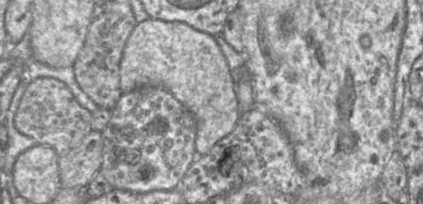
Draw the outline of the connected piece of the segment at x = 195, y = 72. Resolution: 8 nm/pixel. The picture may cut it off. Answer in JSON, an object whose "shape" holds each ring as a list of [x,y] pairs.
{"shape":[[[155,18],[137,23],[125,44],[120,63],[120,87],[128,93],[140,87],[160,87],[169,91],[194,116],[196,121],[195,151],[204,155],[235,128],[240,111],[233,77],[216,38],[198,31],[180,21],[163,21]]]}

